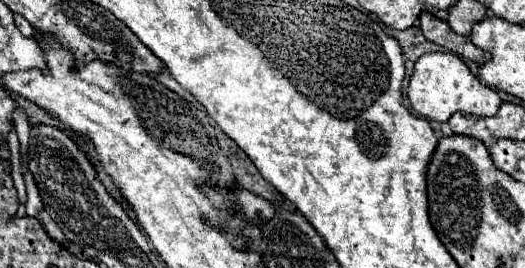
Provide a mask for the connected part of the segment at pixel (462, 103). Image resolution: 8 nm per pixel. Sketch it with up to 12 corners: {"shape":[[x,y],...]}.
{"shape":[[454,53],[414,65],[408,99],[420,117],[492,117],[502,99]]}

